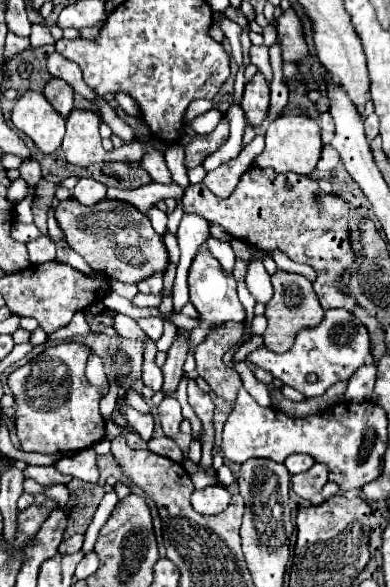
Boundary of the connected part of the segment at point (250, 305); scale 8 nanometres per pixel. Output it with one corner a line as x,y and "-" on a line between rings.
245,281
240,282
237,284
237,293
239,300
241,301
242,305
245,308
246,311
246,322
244,323
244,327
246,330
248,330
248,337
244,341
244,344
253,337
251,335
251,321
254,319
254,306
256,305
255,299
252,297
252,295
249,293

